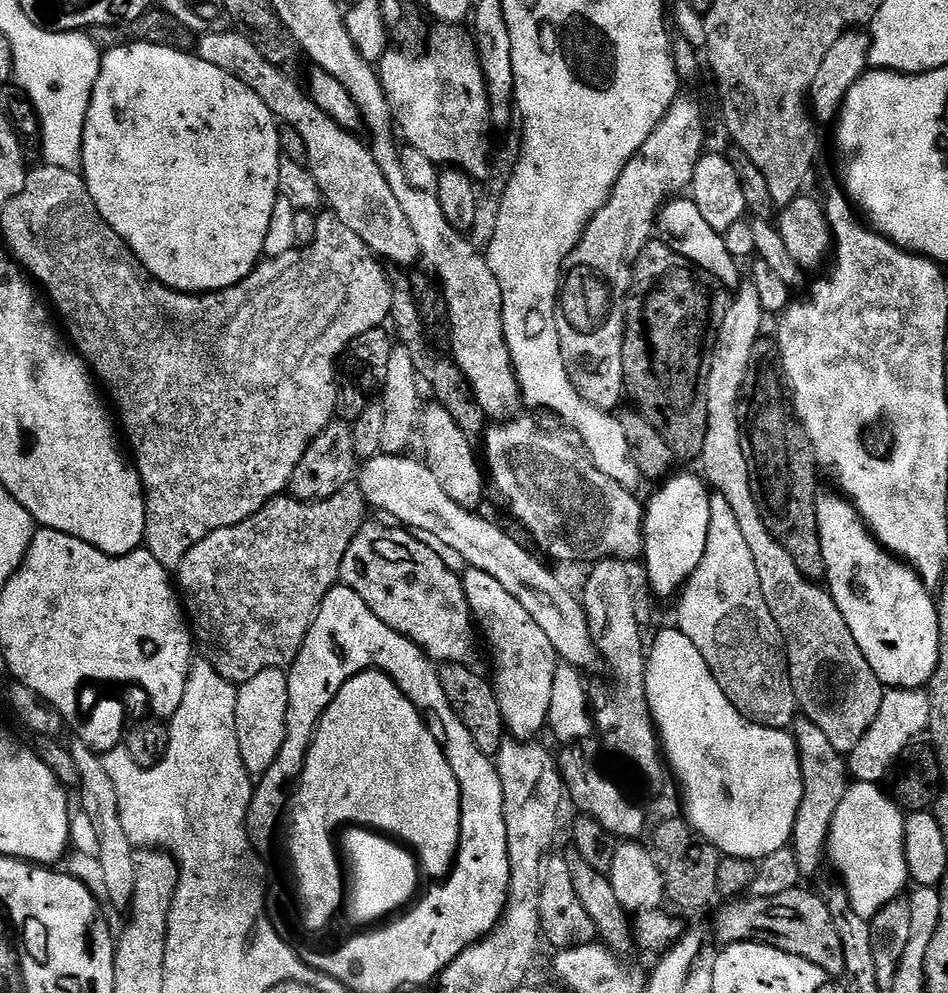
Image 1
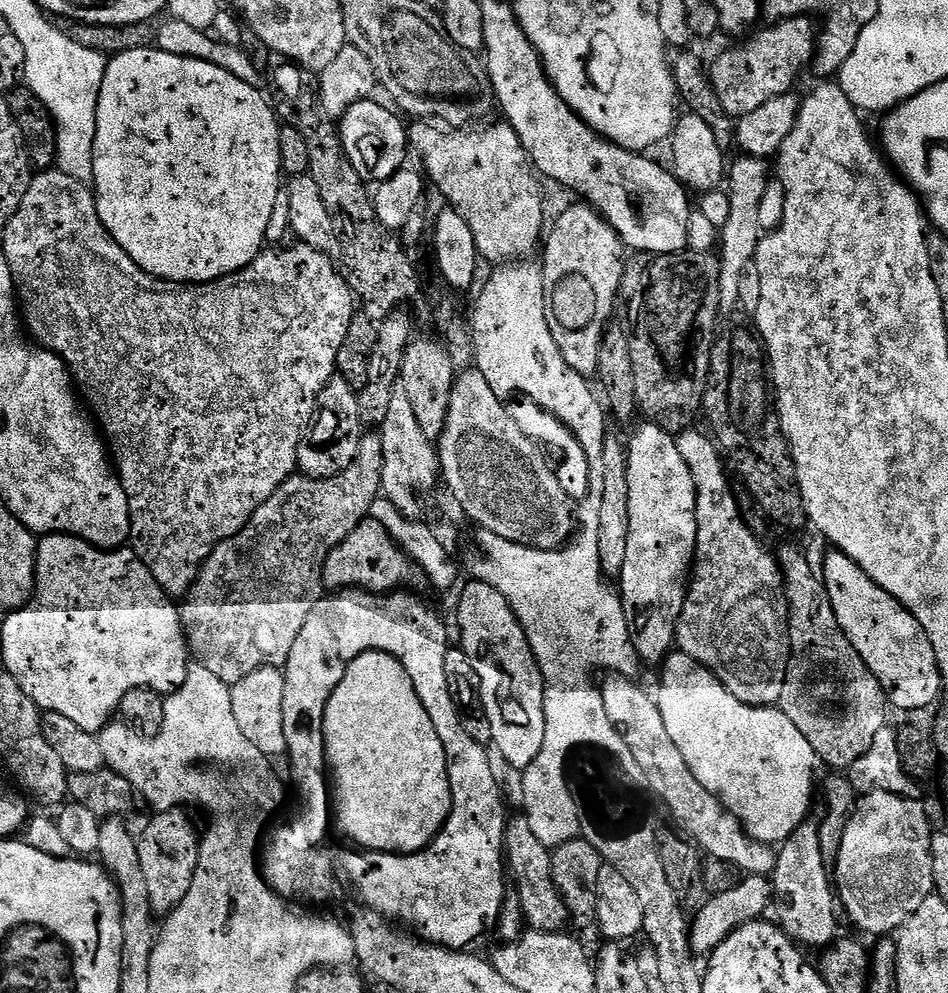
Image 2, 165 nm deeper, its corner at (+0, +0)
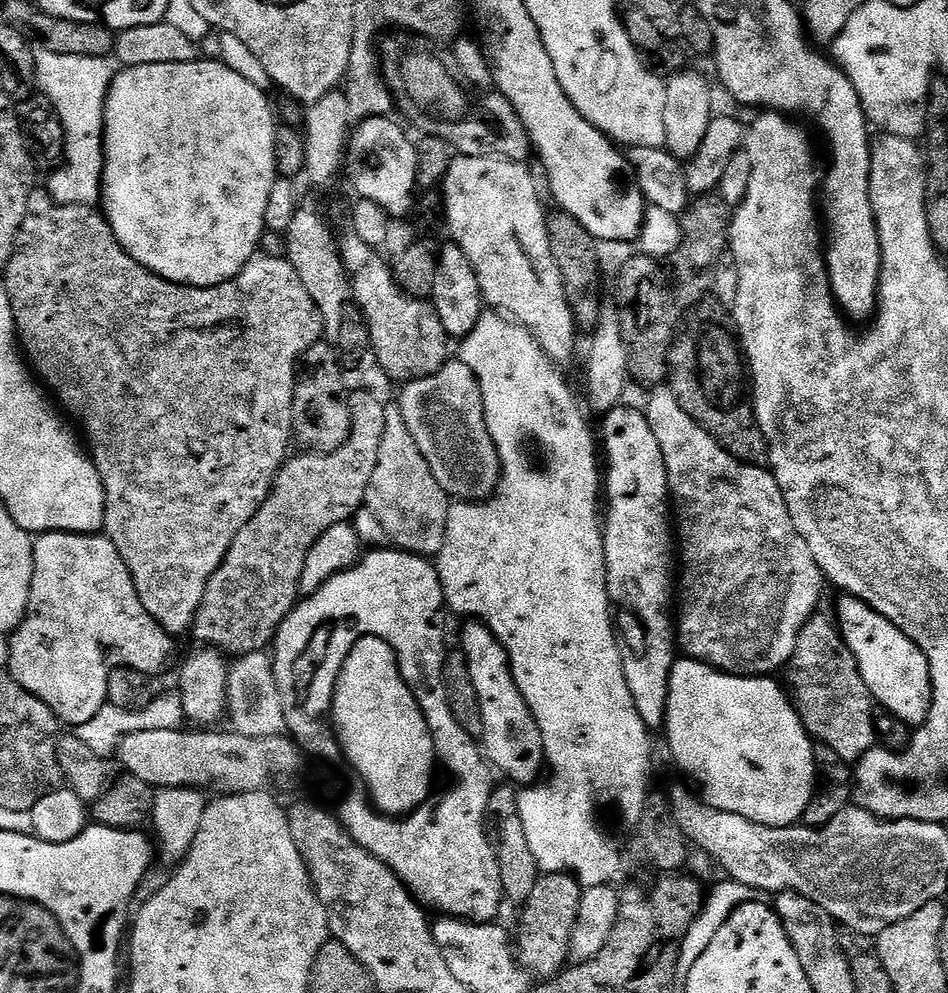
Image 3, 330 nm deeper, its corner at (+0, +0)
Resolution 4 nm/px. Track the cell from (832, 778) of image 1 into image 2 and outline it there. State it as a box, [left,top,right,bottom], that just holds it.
[771,818,838,950]

